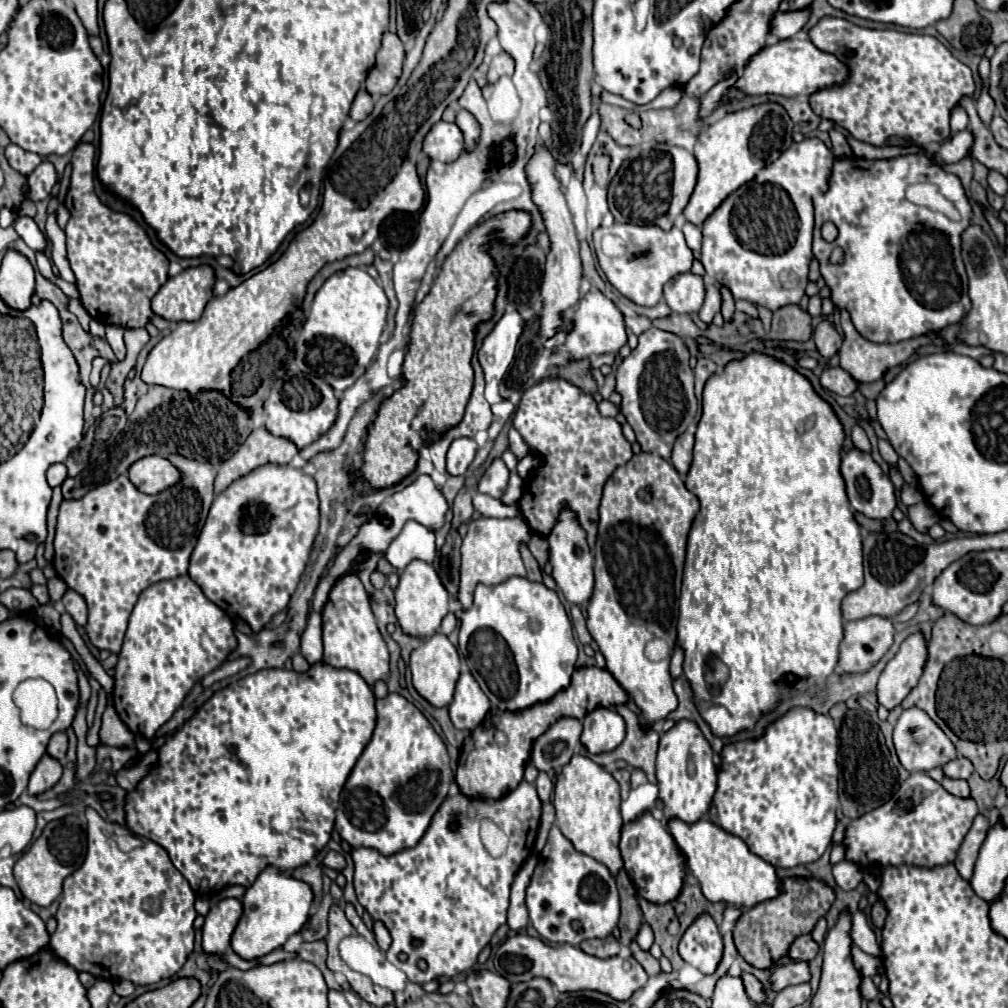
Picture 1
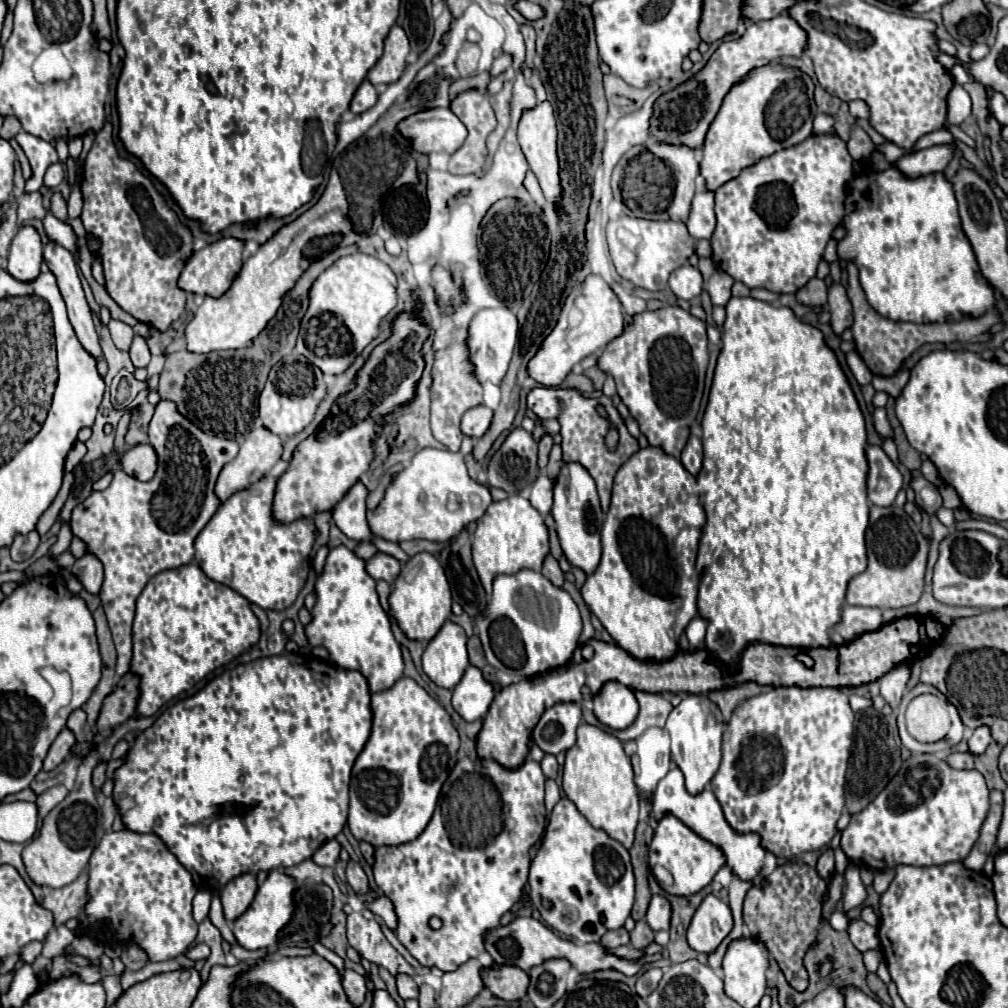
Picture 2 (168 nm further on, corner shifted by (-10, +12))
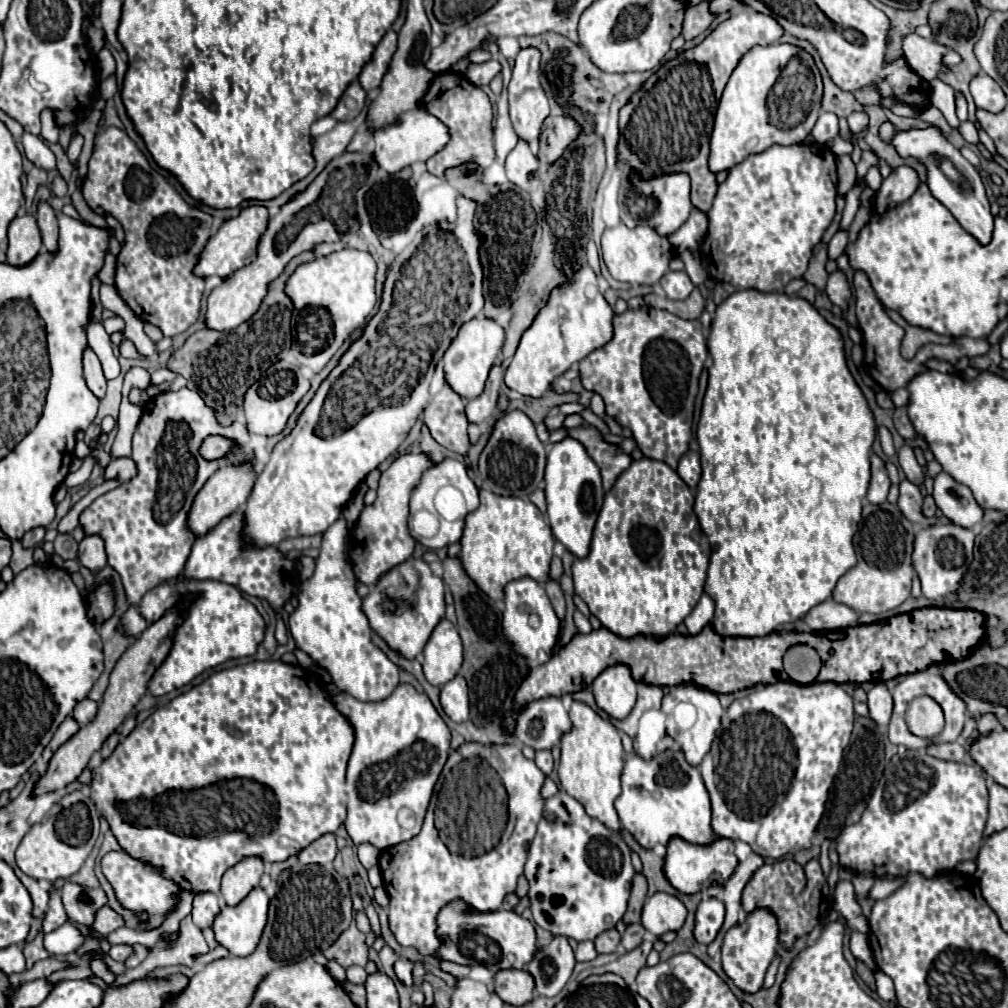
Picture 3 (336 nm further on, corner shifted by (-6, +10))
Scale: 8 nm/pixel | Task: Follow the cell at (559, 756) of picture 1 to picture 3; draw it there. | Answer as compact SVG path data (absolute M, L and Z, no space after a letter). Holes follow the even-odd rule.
M540 698L530 702L516 722L516 736L534 750L552 750L570 732L572 722L560 698Z

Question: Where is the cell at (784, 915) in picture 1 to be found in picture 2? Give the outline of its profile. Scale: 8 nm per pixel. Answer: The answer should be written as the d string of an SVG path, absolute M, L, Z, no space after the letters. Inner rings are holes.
M780 864L772 874L754 884L744 900L744 922L754 938L760 938L780 964L788 984L796 990L808 988L808 974L802 958L816 940L822 922L822 896L826 882L806 864Z

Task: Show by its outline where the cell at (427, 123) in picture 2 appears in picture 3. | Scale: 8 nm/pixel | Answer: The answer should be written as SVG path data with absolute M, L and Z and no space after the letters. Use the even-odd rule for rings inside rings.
M422 106L408 110L404 114L400 114L392 124L380 128L374 132L374 158L380 164L382 170L386 172L398 172L404 166L410 166L418 160L428 160L434 154L438 154L442 148L446 148L450 140L448 128L446 124L442 124L436 116L432 116L428 110L424 110Z

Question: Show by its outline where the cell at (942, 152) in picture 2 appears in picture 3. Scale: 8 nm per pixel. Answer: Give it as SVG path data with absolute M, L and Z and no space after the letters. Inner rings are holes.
M898 166L890 172L888 178L884 178L882 188L876 196L876 212L888 210L890 206L896 206L898 202L904 202L914 194L914 190L920 186L918 172L910 166Z

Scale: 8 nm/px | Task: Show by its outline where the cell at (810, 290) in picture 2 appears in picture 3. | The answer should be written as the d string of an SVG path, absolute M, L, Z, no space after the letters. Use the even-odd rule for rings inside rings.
M818 244L818 246L814 248L814 256L812 256L812 260L810 260L810 266L808 266L806 274L802 276L804 282L814 284L814 286L818 288L818 292L822 292L824 286L826 286L826 278L828 278L826 270L824 270L826 260L828 260L828 258L826 258L826 246L824 246L824 244Z

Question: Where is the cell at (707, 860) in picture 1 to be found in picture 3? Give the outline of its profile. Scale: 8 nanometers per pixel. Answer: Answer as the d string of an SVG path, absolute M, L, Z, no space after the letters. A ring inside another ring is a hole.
M678 746L674 750L666 750L652 760L642 760L638 754L626 758L622 772L622 794L616 798L616 812L620 816L622 826L640 842L644 848L654 848L654 844L666 844L670 836L680 836L692 844L710 844L716 840L712 824L710 824L710 796L702 782L700 770L692 768L684 758Z

